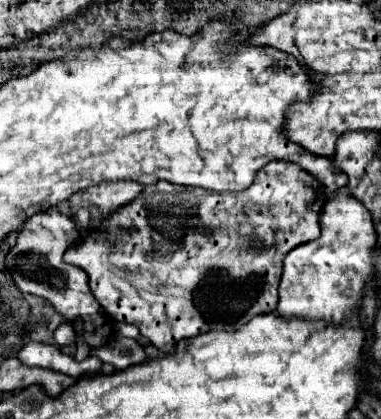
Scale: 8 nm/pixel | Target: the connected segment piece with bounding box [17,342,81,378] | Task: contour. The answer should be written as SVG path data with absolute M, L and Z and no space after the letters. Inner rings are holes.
M29 342L25 344L19 352L17 358L27 364L27 366L41 366L41 368L51 368L57 372L63 372L67 376L81 376L81 366L75 362L75 358L63 354L57 346L53 344L41 344L41 342Z

